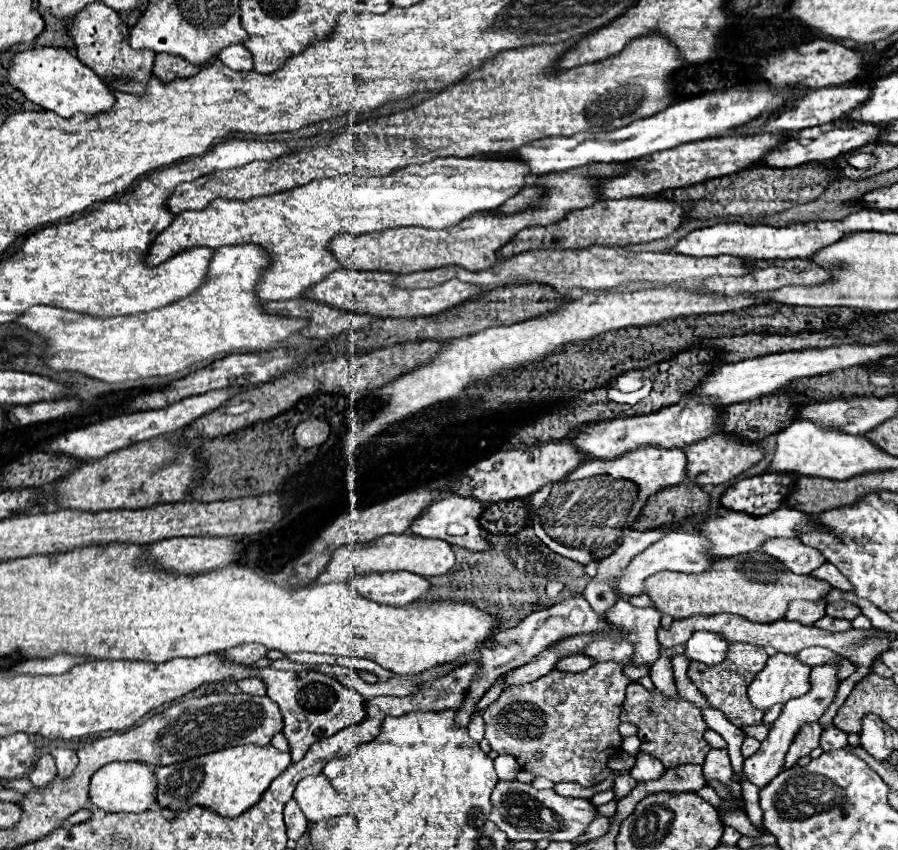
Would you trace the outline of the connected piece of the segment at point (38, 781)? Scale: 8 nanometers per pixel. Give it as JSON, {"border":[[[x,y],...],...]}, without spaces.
{"border":[[[44,753],[38,757],[38,761],[32,767],[32,773],[28,773],[28,779],[36,785],[36,787],[44,787],[46,783],[50,783],[56,777],[56,765],[52,755]]]}

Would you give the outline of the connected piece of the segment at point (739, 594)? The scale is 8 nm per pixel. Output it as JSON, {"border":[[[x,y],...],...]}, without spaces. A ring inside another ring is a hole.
{"border":[[[748,553],[744,557],[716,559],[716,565],[708,573],[674,573],[662,571],[644,581],[644,593],[654,601],[656,609],[672,619],[686,619],[690,615],[718,615],[734,613],[754,623],[772,623],[784,617],[788,603],[794,599],[818,601],[830,593],[826,581],[810,575],[796,575],[788,571],[780,561],[766,553]]]}

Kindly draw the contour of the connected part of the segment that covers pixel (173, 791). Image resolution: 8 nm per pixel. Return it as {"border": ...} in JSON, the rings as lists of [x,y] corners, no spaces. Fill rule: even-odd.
{"border":[[[242,745],[230,747],[222,751],[214,751],[208,755],[200,755],[182,763],[172,763],[166,767],[156,767],[158,793],[156,803],[160,807],[168,807],[174,811],[192,809],[194,805],[206,807],[220,817],[238,817],[256,805],[268,785],[290,765],[290,755],[278,751],[272,745],[256,747]]]}

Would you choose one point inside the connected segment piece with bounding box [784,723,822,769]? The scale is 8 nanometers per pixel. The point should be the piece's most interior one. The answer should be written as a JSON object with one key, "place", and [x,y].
{"place":[808,737]}

